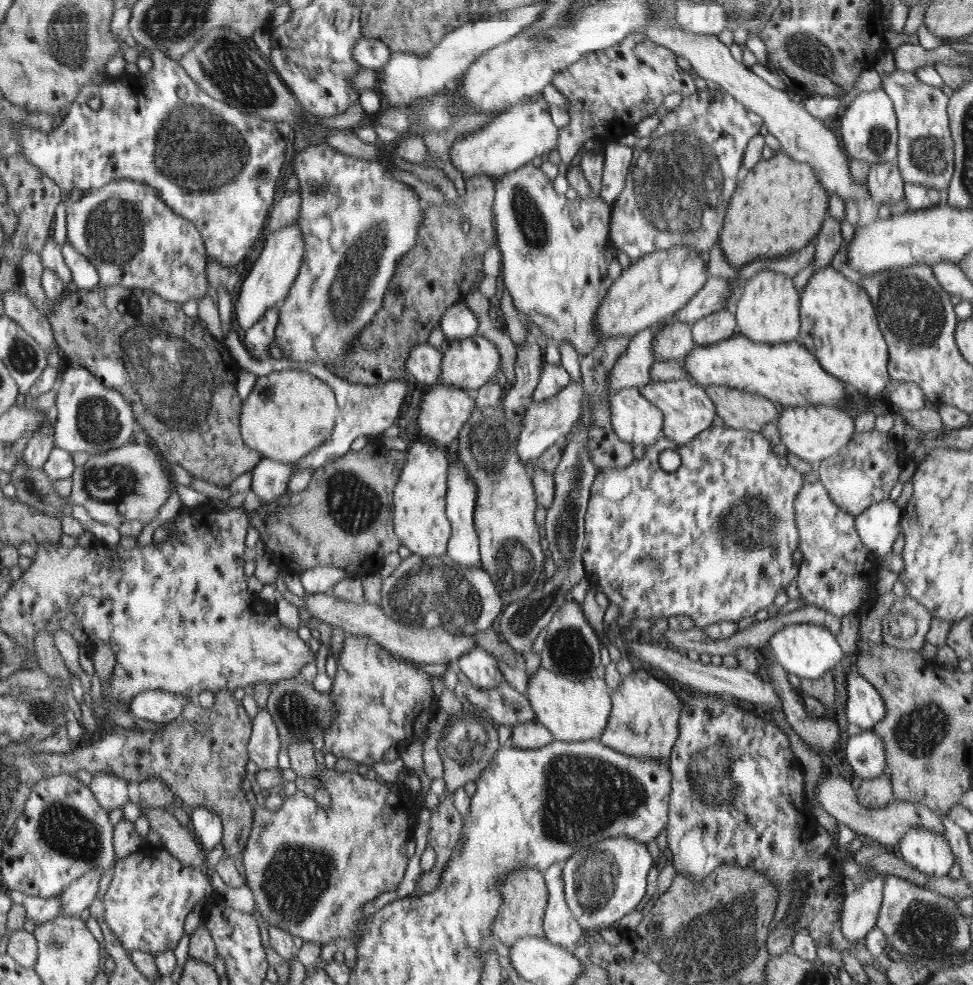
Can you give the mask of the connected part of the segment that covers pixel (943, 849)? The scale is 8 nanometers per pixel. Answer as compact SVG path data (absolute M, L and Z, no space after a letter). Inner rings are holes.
M926 827L908 829L897 845L908 864L932 876L948 875L955 860L947 840Z

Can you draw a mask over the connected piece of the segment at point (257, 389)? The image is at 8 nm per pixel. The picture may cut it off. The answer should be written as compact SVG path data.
M282 370L273 371L265 377L256 379L252 392L244 399L243 436L248 447L259 451L261 457L270 458L278 462L296 463L300 458L307 457L312 450L319 448L331 436L338 420L340 406L335 397L334 388L323 379L306 371Z

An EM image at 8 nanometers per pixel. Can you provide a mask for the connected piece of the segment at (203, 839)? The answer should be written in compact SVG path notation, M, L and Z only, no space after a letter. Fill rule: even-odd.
M196 807L190 811L190 830L195 834L195 838L203 844L204 851L212 852L223 837L223 824L220 816L210 810L210 808Z

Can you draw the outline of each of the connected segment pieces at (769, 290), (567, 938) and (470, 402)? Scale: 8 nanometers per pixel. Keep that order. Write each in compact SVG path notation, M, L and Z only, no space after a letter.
M773 268L760 270L732 306L738 319L740 335L757 343L781 343L797 339L800 330L800 293L793 277L776 273Z
M556 863L543 873L546 879L547 890L550 892L550 900L547 901L547 912L544 916L544 931L547 940L555 943L555 946L573 950L582 938L582 928L572 918L566 900L564 889L566 882L562 882L564 865Z
M433 385L420 402L416 420L420 437L445 448L451 447L475 407L473 392L470 390L452 387L452 385Z

